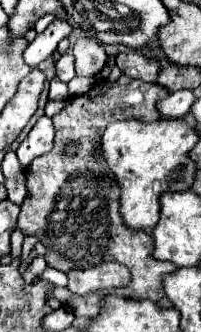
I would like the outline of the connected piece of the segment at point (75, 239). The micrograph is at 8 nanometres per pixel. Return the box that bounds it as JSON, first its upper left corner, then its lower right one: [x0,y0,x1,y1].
[19,78,173,308]

